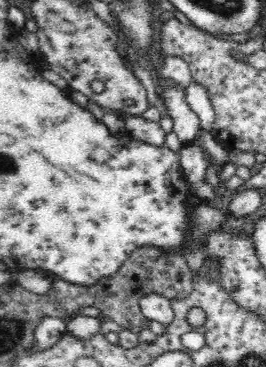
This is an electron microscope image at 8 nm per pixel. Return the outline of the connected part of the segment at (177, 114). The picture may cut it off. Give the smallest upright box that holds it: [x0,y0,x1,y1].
[159,88,201,145]

